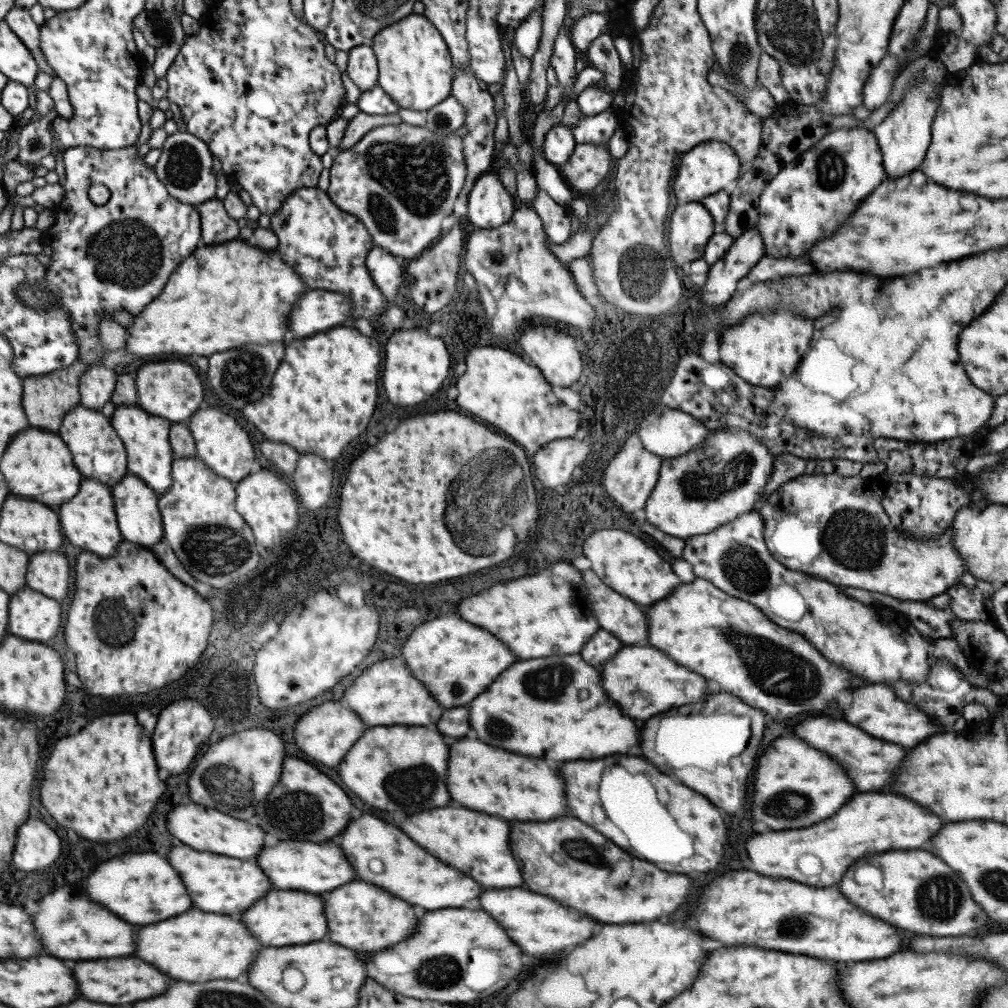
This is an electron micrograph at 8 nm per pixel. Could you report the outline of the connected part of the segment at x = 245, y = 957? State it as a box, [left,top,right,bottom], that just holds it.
[135,910,257,982]

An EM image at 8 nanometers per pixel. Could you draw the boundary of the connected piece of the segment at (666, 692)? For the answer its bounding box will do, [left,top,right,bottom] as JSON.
[601,646,709,718]

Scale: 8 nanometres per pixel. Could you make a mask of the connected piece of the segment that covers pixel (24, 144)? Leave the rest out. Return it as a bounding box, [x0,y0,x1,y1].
[14,109,56,166]

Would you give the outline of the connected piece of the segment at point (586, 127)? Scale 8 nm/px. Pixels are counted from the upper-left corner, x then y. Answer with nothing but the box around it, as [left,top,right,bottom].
[569,111,618,144]

